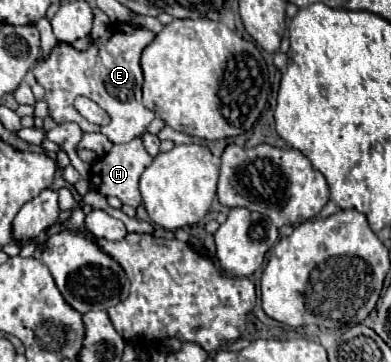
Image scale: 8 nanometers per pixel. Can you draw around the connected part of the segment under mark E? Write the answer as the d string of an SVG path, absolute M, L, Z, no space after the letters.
M115 23L109 27L105 37L99 37L91 43L87 51L77 51L67 43L57 43L51 49L47 61L37 61L33 65L33 75L37 83L45 87L45 101L49 105L51 117L57 123L73 121L83 131L97 131L97 125L89 123L75 109L75 97L83 95L95 101L101 109L105 109L111 117L111 123L101 127L99 131L107 135L113 143L127 143L135 137L141 137L147 125L153 121L155 113L149 111L141 101L143 87L143 71L141 71L141 53L155 39L155 33L143 27L135 27L129 23Z

